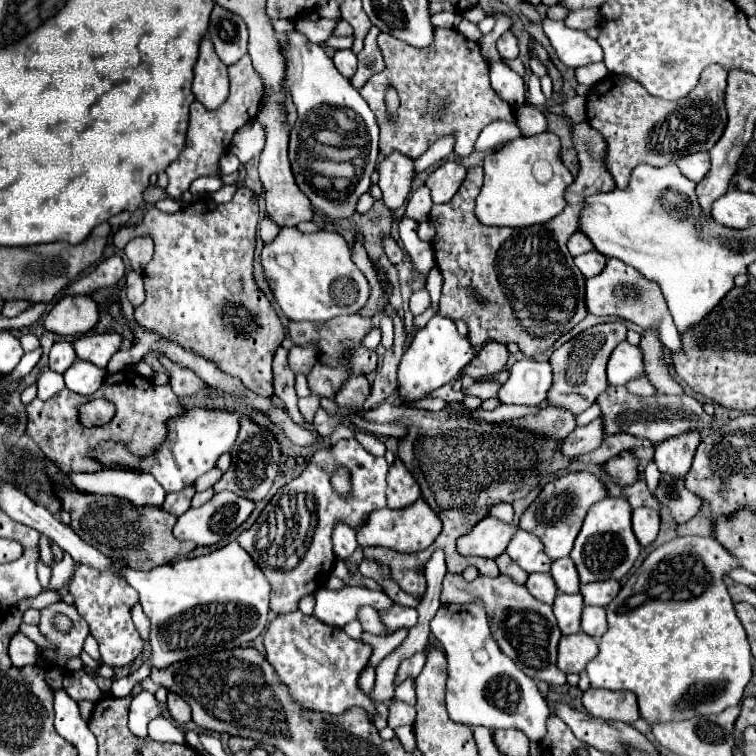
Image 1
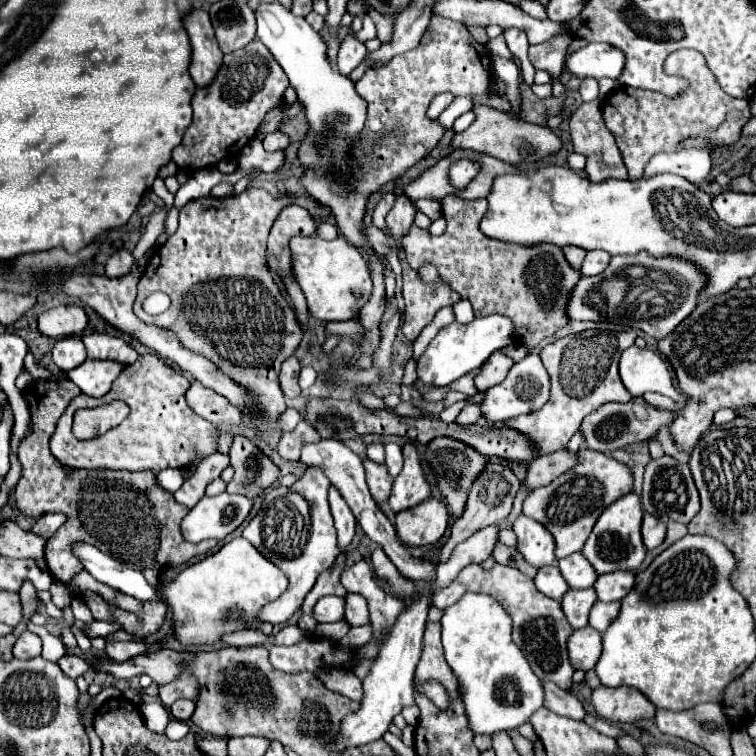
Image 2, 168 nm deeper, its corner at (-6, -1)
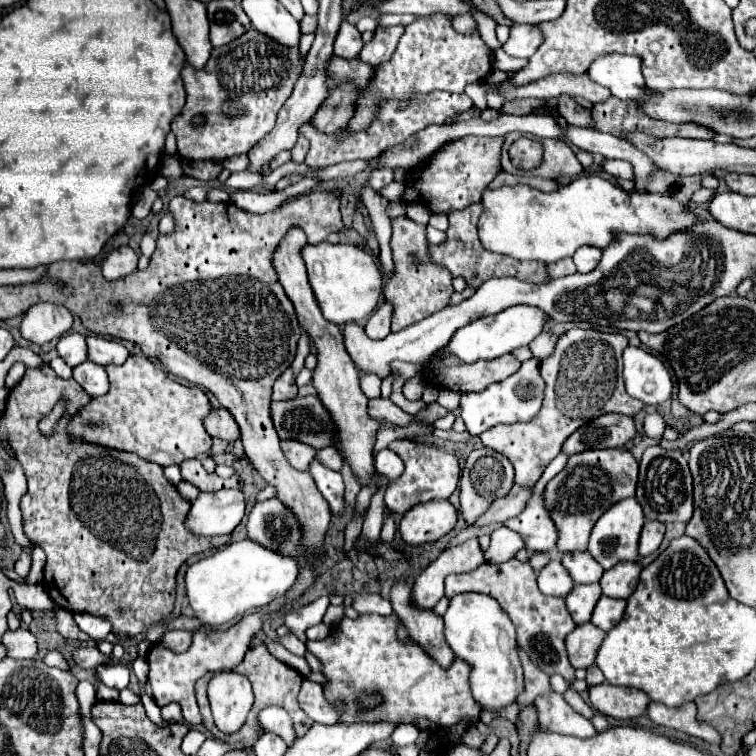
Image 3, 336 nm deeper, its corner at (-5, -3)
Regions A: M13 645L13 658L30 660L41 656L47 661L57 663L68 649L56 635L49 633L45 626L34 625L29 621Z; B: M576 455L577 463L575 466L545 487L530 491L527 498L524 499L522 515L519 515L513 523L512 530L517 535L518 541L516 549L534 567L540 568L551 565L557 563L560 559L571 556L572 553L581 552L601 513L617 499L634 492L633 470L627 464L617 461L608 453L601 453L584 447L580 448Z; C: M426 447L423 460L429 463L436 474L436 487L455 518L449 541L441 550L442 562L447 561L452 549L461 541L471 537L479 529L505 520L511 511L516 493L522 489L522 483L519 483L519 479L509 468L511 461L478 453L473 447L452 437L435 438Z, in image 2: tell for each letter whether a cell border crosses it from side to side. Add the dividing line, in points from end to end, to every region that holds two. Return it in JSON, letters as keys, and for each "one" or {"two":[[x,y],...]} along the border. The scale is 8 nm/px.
{"A":{"two":[[25,629],[33,632],[41,640],[41,655]]},"B":{"two":[[522,514],[538,520],[548,530],[553,537],[555,545],[554,557],[557,560]]},"C":{"two":[[508,467],[498,462],[489,461],[472,481],[462,512],[455,519]]}}

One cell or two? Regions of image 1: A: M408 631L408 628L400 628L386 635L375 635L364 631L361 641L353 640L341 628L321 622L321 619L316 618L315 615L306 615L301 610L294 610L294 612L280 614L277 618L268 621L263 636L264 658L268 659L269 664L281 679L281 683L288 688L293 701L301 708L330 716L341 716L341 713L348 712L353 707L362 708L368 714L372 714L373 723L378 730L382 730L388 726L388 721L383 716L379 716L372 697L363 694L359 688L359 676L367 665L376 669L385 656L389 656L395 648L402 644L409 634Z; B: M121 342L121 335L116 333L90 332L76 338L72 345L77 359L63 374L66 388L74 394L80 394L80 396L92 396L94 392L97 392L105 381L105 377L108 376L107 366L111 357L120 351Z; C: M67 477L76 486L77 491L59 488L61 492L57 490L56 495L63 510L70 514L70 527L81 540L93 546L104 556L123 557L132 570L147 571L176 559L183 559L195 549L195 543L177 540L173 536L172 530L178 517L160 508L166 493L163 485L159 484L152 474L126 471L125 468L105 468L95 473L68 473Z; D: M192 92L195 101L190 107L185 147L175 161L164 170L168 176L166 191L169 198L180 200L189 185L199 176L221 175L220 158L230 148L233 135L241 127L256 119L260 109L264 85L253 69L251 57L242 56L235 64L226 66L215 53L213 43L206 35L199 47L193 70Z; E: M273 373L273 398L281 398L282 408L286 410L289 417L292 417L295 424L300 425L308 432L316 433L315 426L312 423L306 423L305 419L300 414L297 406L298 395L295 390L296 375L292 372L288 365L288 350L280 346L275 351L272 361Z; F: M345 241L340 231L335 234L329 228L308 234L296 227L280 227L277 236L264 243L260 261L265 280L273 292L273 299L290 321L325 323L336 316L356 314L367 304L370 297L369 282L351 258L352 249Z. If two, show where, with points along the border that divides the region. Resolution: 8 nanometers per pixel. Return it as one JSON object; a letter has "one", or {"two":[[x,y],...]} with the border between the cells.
{"A":{"two":[[361,641],[366,642],[371,647],[368,664]]},"B":{"two":[[77,359],[91,361],[98,367],[105,369]]},"C":{"two":[[77,490],[115,495],[137,507],[159,507]]},"D":{"two":[[228,67],[229,93],[226,100],[214,109],[208,109],[195,100]]},"E":"one","F":"one"}

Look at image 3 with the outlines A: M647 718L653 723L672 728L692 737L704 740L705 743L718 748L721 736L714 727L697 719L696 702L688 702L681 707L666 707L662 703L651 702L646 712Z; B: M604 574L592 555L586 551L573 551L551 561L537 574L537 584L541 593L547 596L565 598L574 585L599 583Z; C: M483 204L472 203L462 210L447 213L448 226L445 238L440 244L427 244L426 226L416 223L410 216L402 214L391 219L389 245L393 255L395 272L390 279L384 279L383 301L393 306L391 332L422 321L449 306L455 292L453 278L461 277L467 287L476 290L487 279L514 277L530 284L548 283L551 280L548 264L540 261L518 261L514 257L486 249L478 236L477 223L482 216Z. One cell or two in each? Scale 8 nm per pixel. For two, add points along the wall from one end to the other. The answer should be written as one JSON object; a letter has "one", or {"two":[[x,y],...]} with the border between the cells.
{"A":"one","B":{"two":[[559,557],[566,574],[575,584]]},"C":{"two":[[427,244],[426,256],[435,265],[443,266],[452,278]]}}

